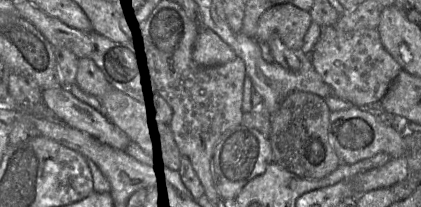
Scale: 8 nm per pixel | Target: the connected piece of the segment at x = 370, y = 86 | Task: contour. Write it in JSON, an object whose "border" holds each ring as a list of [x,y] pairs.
{"border":[[[335,26],[322,28],[310,58],[315,70],[331,87],[334,96],[359,108],[378,106],[402,70],[383,47],[377,29],[346,33],[337,30]]]}

